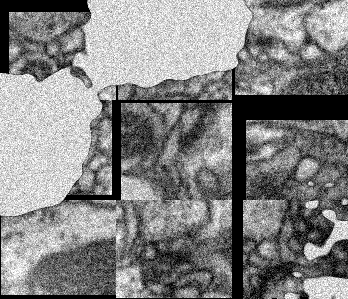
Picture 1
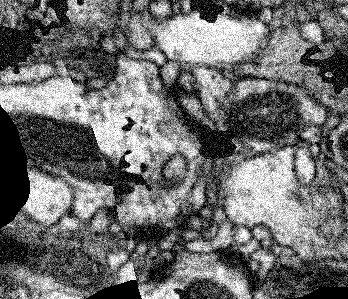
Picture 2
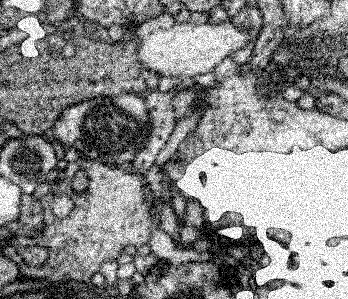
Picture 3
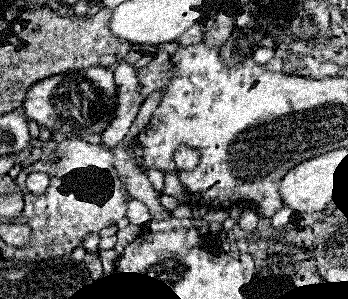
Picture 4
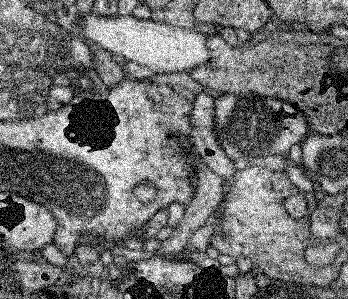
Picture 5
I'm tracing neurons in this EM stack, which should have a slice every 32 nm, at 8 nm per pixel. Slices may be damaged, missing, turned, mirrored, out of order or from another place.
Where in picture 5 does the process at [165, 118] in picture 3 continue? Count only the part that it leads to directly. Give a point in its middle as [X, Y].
[202, 107]

